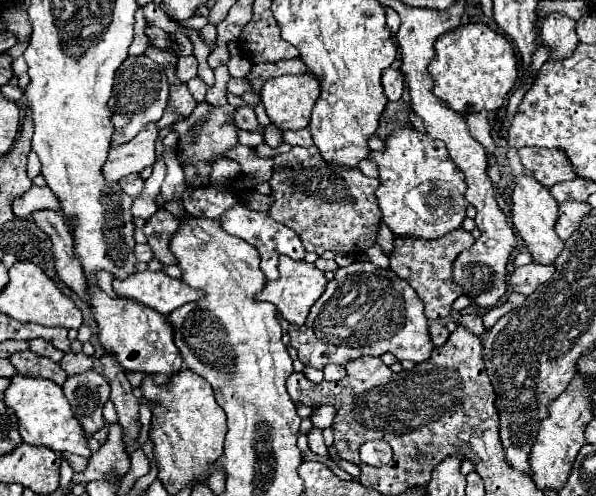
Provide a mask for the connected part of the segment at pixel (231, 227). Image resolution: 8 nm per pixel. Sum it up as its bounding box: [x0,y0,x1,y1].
[221,201,305,281]

